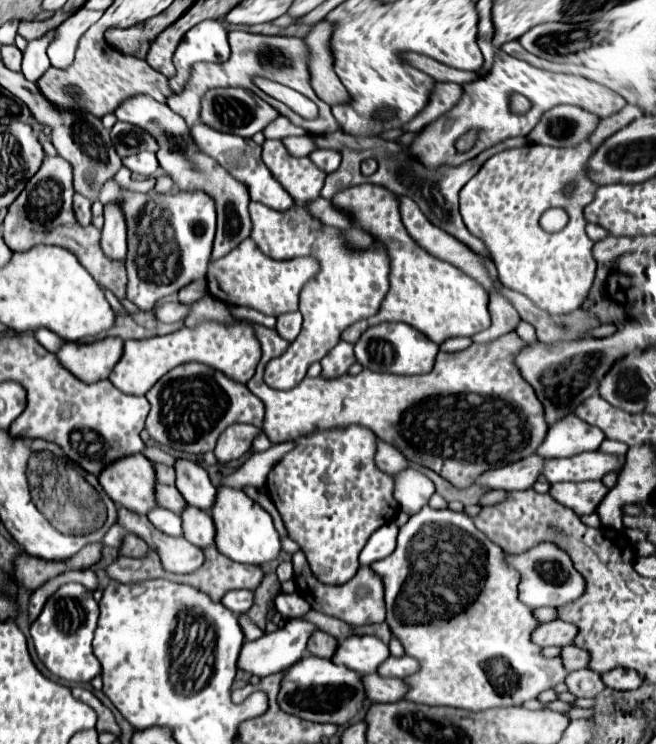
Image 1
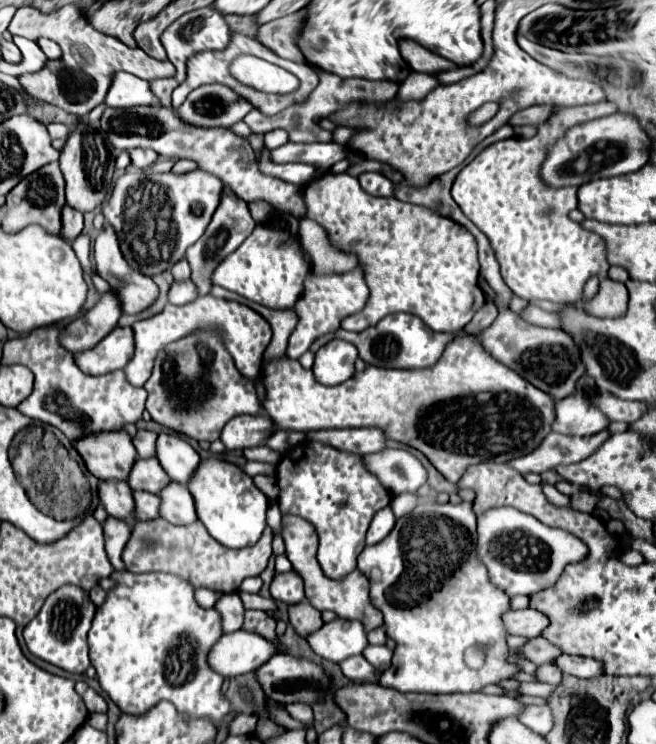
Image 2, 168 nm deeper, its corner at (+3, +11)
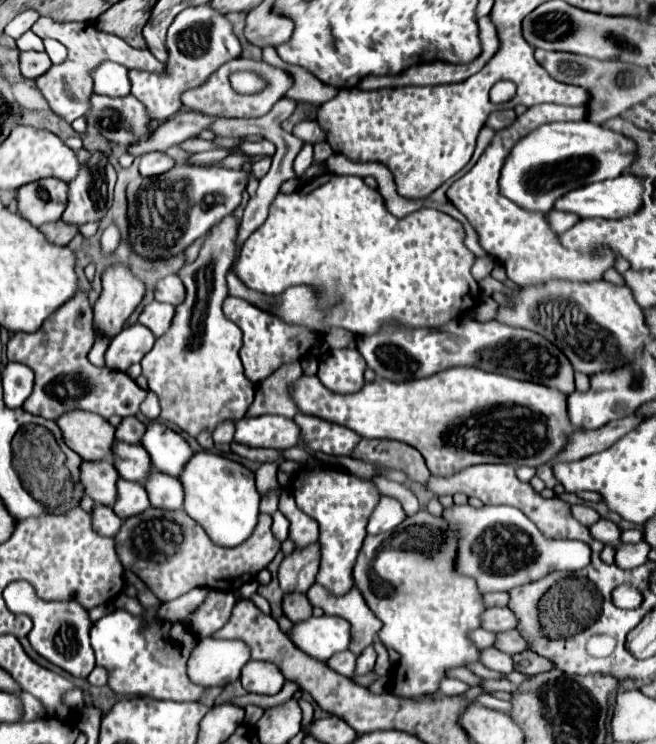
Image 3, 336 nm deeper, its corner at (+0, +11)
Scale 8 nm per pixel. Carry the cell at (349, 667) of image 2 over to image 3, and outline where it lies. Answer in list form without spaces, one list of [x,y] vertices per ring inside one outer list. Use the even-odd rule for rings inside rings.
[[[346,650],[346,652],[340,652],[338,656],[332,656],[328,662],[326,662],[332,670],[336,670],[338,674],[342,676],[354,676],[354,670],[356,670],[356,656]]]

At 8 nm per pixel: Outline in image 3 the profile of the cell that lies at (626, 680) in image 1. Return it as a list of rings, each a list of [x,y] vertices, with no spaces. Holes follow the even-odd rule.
[[[522,652],[514,656],[514,664],[518,672],[524,674],[540,674],[540,672],[550,672],[556,668],[556,664],[544,656],[538,656],[536,652]]]

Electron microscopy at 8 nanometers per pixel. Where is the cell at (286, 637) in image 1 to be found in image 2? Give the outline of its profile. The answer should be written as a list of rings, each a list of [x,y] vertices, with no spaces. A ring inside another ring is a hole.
[[[239,630],[223,634],[217,640],[215,648],[211,648],[209,664],[211,670],[219,672],[221,676],[233,678],[239,674],[255,672],[275,652],[275,646],[269,640],[263,640],[263,636]]]

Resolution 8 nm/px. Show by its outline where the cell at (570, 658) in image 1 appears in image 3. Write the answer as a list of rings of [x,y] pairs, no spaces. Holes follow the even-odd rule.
[[[514,630],[514,632],[506,632],[506,634],[504,632],[498,634],[496,648],[502,652],[508,652],[508,654],[516,654],[516,652],[530,650],[530,644],[520,636],[518,630]]]

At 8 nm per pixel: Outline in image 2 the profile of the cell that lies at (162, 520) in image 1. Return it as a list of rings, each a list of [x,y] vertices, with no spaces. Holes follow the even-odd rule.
[[[133,492],[135,496],[135,518],[153,520],[159,518],[159,496],[151,492]]]

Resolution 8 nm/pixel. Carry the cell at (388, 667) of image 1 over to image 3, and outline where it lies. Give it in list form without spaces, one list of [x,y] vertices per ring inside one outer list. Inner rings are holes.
[[[368,646],[368,648],[358,656],[358,672],[356,672],[356,676],[370,672],[370,670],[374,668],[374,664],[376,664],[376,650],[374,650],[372,646]]]

